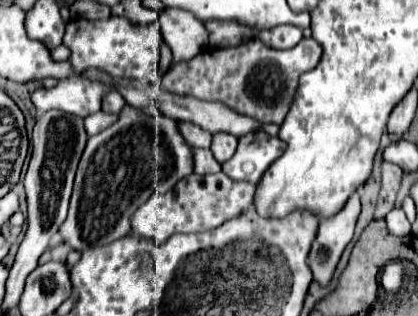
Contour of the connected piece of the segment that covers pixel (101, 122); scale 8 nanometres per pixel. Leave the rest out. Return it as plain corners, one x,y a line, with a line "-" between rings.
97,111
89,117
85,117
85,129
87,129
87,135
93,135
93,133
99,133
101,129
113,125
113,121
117,121
119,115
113,115
113,113
103,113
103,111

